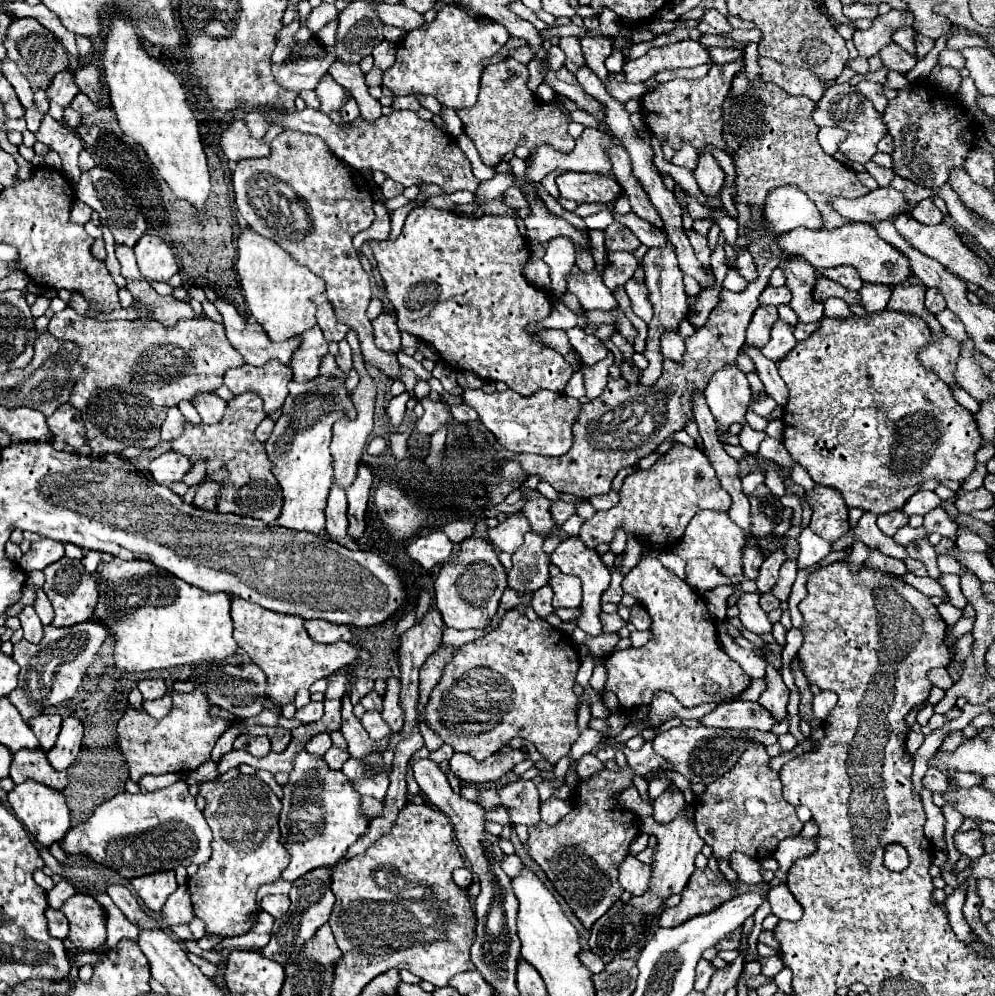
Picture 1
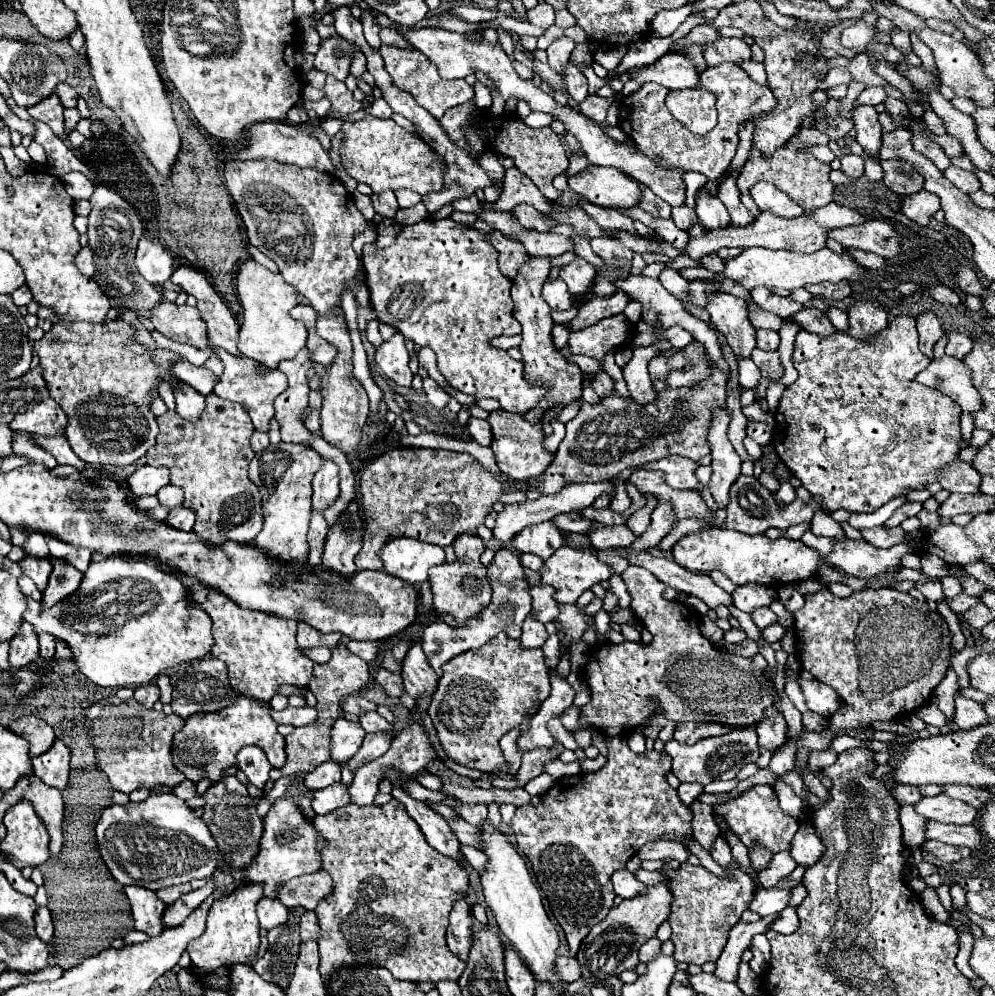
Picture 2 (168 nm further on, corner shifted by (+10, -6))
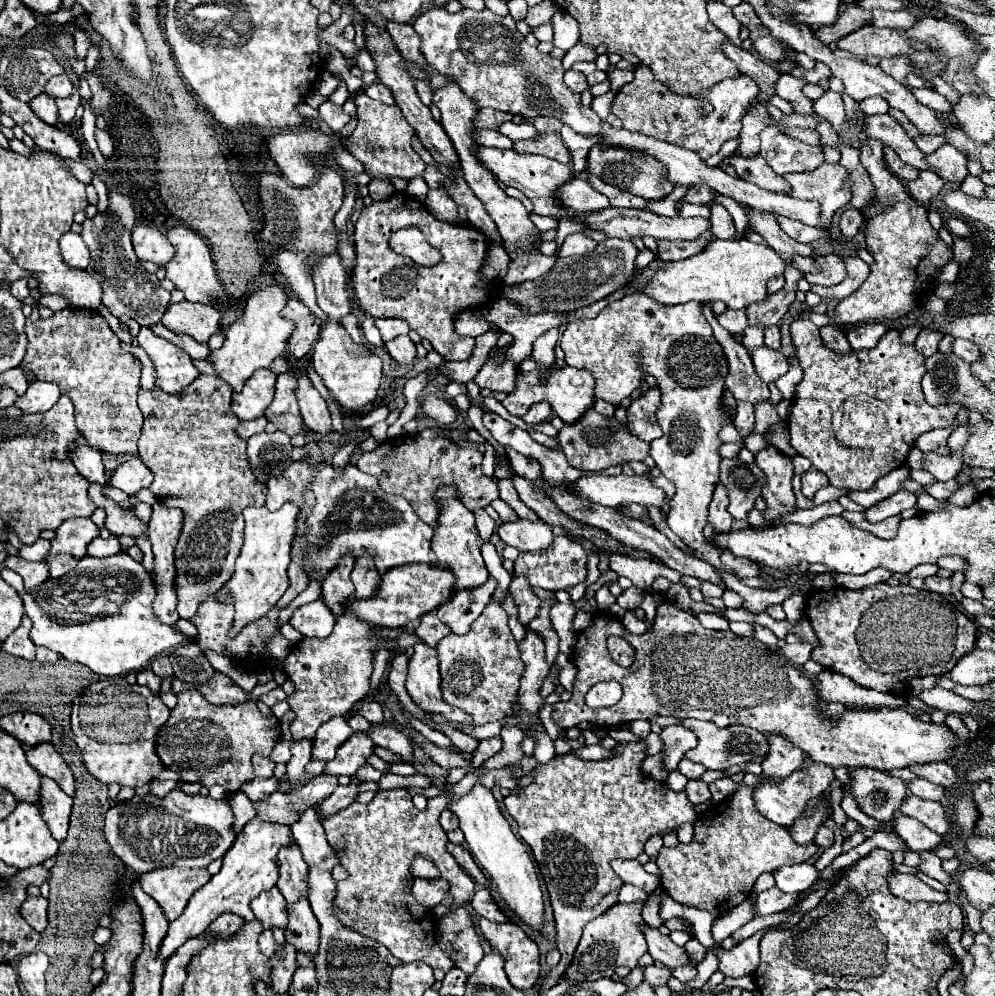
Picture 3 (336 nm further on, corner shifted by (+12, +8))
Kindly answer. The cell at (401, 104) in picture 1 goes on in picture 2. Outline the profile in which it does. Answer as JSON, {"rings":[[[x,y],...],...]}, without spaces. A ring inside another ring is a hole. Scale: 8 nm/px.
{"rings":[[[377,99],[377,101],[371,103],[369,113],[371,113],[373,117],[379,117],[379,119],[389,119],[389,117],[393,115],[393,109],[391,109],[389,103],[385,103],[383,99]]]}

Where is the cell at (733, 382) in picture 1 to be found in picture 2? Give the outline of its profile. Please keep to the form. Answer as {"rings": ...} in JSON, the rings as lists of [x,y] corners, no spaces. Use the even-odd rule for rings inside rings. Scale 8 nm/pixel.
{"rings":[[[713,411],[713,429],[709,429],[709,443],[713,447],[711,457],[713,457],[713,475],[711,481],[707,483],[715,503],[721,509],[727,509],[729,505],[729,489],[733,481],[741,475],[741,457],[735,453],[733,445],[727,439],[727,425],[731,421],[729,411]]]}

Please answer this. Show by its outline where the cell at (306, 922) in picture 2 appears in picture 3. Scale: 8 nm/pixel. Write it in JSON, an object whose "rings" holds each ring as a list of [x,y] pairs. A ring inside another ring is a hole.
{"rings":[[[297,845],[281,849],[279,851],[279,881],[277,889],[283,893],[287,903],[295,903],[299,897],[307,897],[307,863],[301,857],[301,851]]]}

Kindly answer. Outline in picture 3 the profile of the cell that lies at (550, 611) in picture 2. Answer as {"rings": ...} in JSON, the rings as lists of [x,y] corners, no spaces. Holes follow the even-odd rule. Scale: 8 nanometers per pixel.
{"rings":[[[515,575],[509,587],[515,597],[515,603],[519,605],[519,621],[523,625],[529,625],[529,621],[535,619],[541,609],[541,599],[533,593],[533,587],[529,585],[527,577],[523,577],[523,575]]]}

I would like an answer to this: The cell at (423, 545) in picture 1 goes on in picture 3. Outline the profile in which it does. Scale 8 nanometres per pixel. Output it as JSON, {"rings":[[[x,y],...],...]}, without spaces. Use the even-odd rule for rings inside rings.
{"rings":[[[295,461],[287,467],[287,471],[273,479],[267,481],[267,507],[269,509],[279,509],[285,501],[295,501],[299,507],[303,505],[303,499],[301,499],[301,491],[305,487],[309,487],[315,491],[317,495],[317,505],[313,507],[311,515],[307,517],[307,525],[309,525],[309,531],[307,531],[307,541],[311,545],[311,551],[309,551],[309,559],[305,561],[305,571],[309,573],[311,569],[315,569],[315,579],[323,579],[323,575],[333,569],[337,565],[337,559],[347,551],[347,549],[353,549],[355,555],[361,553],[361,549],[367,549],[373,557],[375,557],[375,567],[379,573],[385,573],[387,569],[391,567],[397,567],[397,565],[405,565],[405,563],[429,563],[431,561],[431,539],[433,539],[433,529],[423,523],[415,511],[411,509],[411,505],[399,497],[399,495],[387,495],[381,491],[377,479],[373,475],[367,475],[367,473],[361,473],[355,465],[347,465],[345,473],[343,475],[337,475],[329,463],[321,465],[319,473],[313,475],[307,467],[305,461]]]}

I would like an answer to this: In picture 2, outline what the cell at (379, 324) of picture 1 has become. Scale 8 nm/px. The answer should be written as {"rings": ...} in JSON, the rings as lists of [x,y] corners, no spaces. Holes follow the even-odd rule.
{"rings":[[[397,333],[395,337],[391,337],[389,341],[385,341],[377,349],[375,363],[377,363],[377,367],[381,369],[381,373],[387,379],[395,381],[397,385],[403,385],[403,387],[411,389],[413,373],[409,369],[409,351],[405,349],[401,333]]]}

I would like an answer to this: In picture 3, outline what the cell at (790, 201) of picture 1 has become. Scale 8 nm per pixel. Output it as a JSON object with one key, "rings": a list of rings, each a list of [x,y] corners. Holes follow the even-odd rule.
{"rings":[[[733,157],[731,159],[731,165],[735,167],[737,175],[743,179],[743,181],[749,181],[749,183],[755,183],[763,189],[769,189],[769,191],[775,191],[775,193],[783,193],[787,195],[789,193],[789,183],[777,175],[767,163],[763,157],[753,157],[753,159],[743,159],[743,157]]]}

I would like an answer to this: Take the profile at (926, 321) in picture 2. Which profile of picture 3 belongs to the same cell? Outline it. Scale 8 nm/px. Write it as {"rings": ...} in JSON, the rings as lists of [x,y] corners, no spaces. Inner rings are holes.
{"rings":[[[923,329],[915,341],[915,347],[919,353],[923,353],[925,357],[931,357],[937,351],[939,341],[943,339],[941,331],[933,331],[933,329]]]}

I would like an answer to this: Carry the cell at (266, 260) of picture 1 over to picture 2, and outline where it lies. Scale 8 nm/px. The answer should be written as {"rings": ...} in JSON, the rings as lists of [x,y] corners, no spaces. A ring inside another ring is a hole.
{"rings":[[[245,261],[237,273],[237,293],[243,305],[243,325],[239,331],[237,349],[243,357],[261,363],[257,371],[259,375],[275,369],[285,359],[293,359],[297,351],[305,347],[305,325],[289,315],[289,311],[297,305],[297,291],[293,285],[285,283],[279,273],[267,271],[257,261]]]}

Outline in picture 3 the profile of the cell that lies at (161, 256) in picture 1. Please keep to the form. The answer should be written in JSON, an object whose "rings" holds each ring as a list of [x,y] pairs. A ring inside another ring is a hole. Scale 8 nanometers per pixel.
{"rings":[[[145,225],[133,229],[133,249],[141,261],[153,261],[159,267],[165,267],[167,261],[171,261],[175,255],[175,249],[167,241],[167,235],[155,227]]]}

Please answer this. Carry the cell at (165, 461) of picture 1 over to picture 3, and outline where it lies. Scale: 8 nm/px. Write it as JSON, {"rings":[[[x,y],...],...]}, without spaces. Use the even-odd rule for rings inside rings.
{"rings":[[[133,457],[121,463],[111,477],[111,485],[129,495],[135,495],[137,491],[149,487],[151,481],[153,481],[153,473],[147,469],[147,465],[139,457]]]}

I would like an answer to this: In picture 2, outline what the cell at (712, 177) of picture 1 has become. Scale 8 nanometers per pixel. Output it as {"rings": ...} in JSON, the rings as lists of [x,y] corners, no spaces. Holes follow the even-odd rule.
{"rings":[[[699,195],[695,209],[705,229],[721,229],[731,225],[725,205],[715,195]]]}

